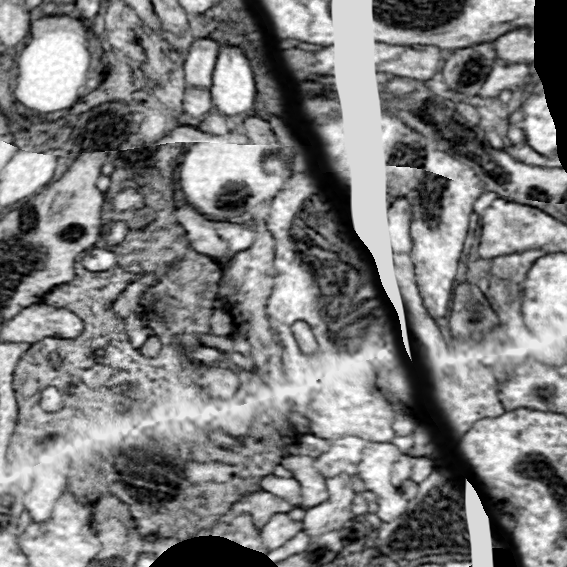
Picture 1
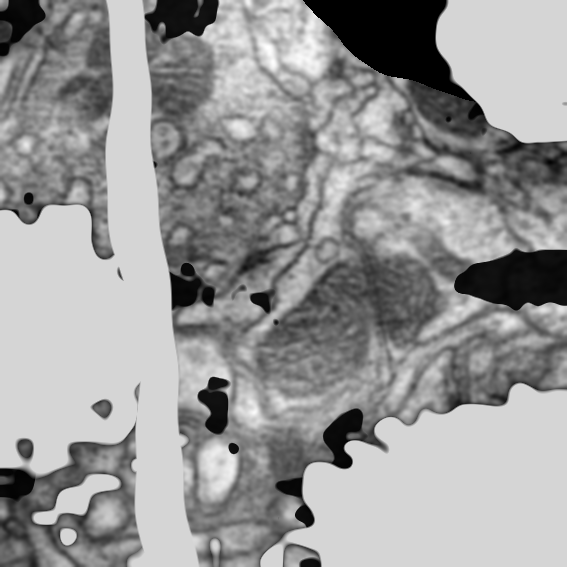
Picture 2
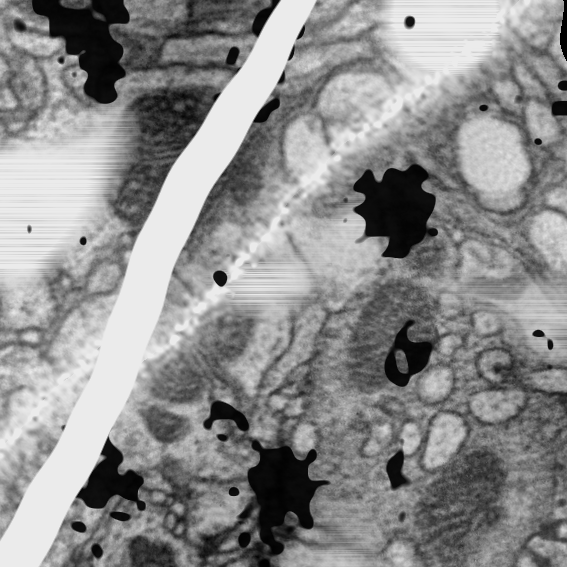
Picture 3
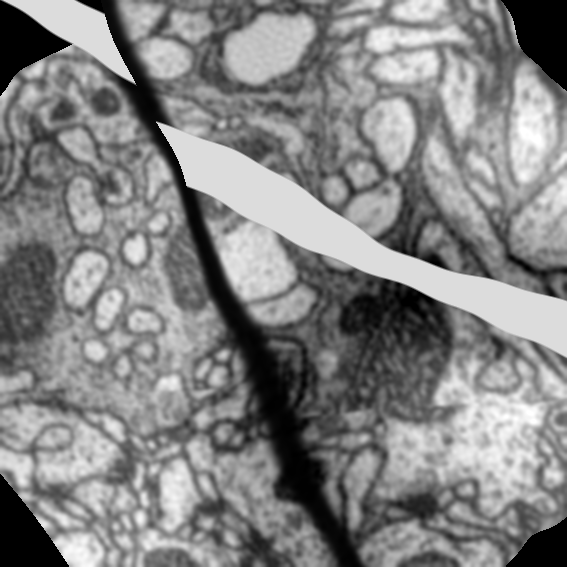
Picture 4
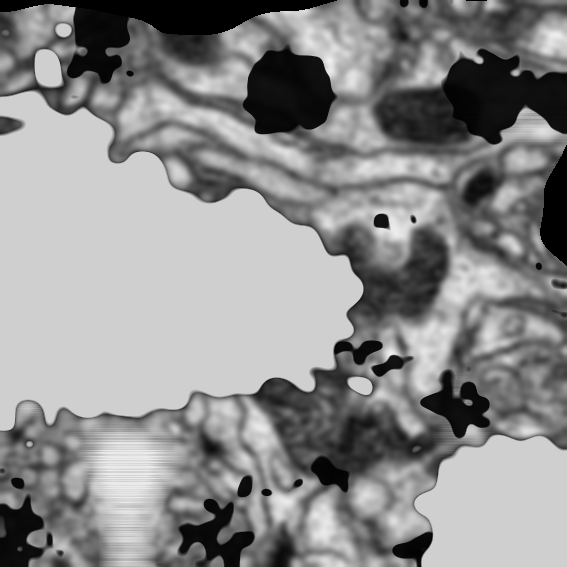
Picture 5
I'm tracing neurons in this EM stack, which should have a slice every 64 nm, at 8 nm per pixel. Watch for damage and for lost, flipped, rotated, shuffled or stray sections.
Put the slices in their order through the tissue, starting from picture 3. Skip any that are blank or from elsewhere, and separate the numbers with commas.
3, 4, 2, 5, 1

